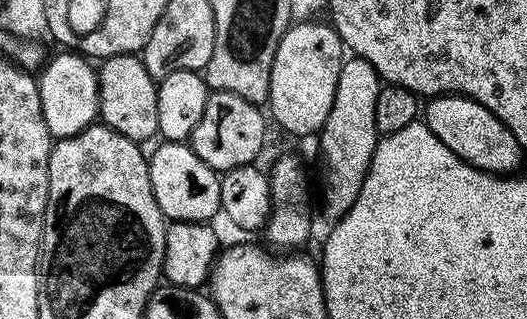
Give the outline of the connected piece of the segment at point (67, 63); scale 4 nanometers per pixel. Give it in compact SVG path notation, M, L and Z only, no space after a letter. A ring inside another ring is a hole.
M79 53L60 54L64 55L56 55L53 59L51 56L38 75L42 117L46 117L46 129L50 129L53 140L69 139L72 135L82 133L97 122L100 114L97 68Z

